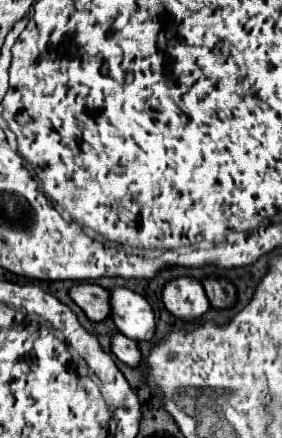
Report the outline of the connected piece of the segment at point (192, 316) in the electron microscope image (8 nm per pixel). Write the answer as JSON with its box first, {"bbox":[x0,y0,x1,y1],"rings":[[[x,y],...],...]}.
{"bbox":[163,278,209,322],"rings":[[[191,278],[167,282],[163,290],[163,302],[175,318],[185,322],[197,322],[209,310],[203,286]]]}

